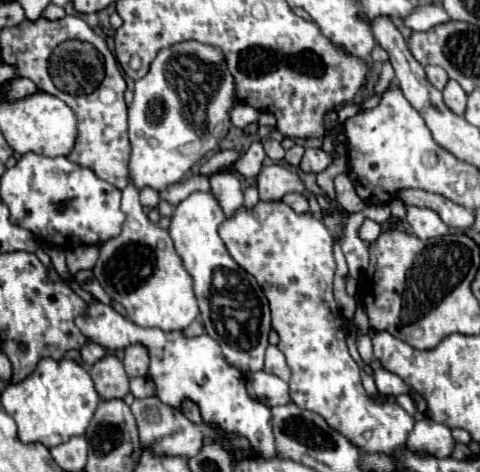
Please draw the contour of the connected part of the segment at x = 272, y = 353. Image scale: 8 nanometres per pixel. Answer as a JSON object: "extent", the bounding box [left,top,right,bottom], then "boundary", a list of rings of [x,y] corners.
{"extent":[264,345,290,381],"boundary":[[[270,345],[270,347],[266,349],[264,371],[278,375],[282,381],[288,381],[288,379],[290,379],[290,369],[288,369],[288,365],[286,365],[286,357],[284,357],[284,353],[282,353],[278,347],[274,347],[274,345]]]}

